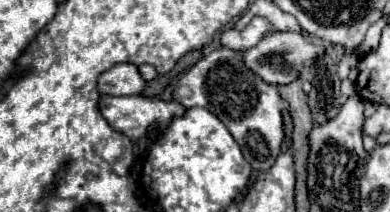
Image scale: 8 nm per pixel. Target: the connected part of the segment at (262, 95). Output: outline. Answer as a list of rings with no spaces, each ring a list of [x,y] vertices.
[[[216,48],[202,56],[192,68],[182,74],[172,92],[172,100],[180,102],[184,108],[202,106],[218,116],[242,148],[248,164],[258,172],[268,170],[280,154],[284,128],[278,88],[274,84],[262,82],[258,74],[246,68],[246,64],[242,62],[242,52]]]

